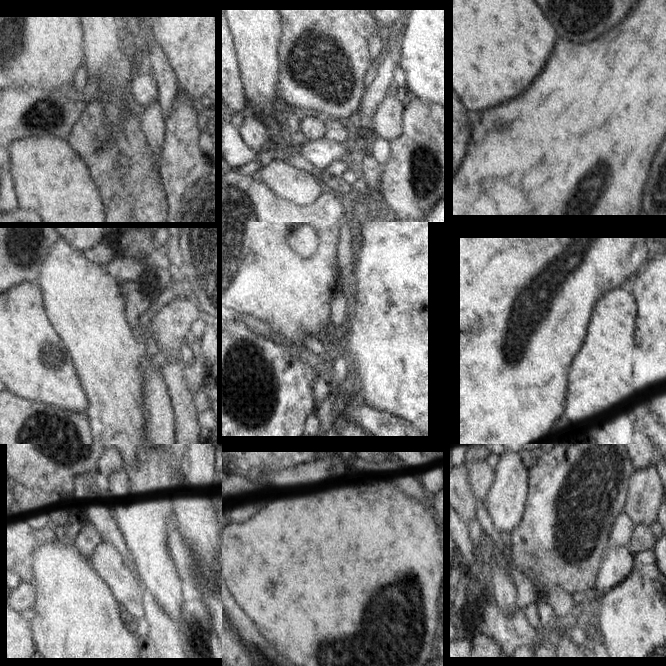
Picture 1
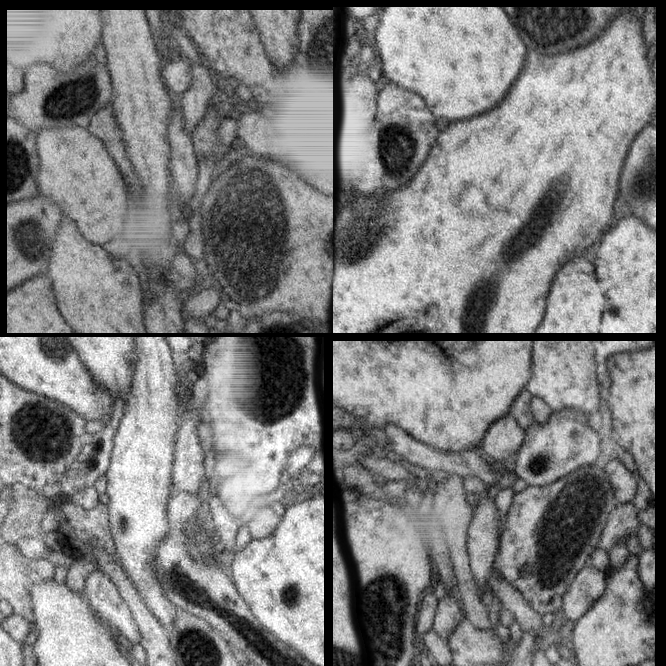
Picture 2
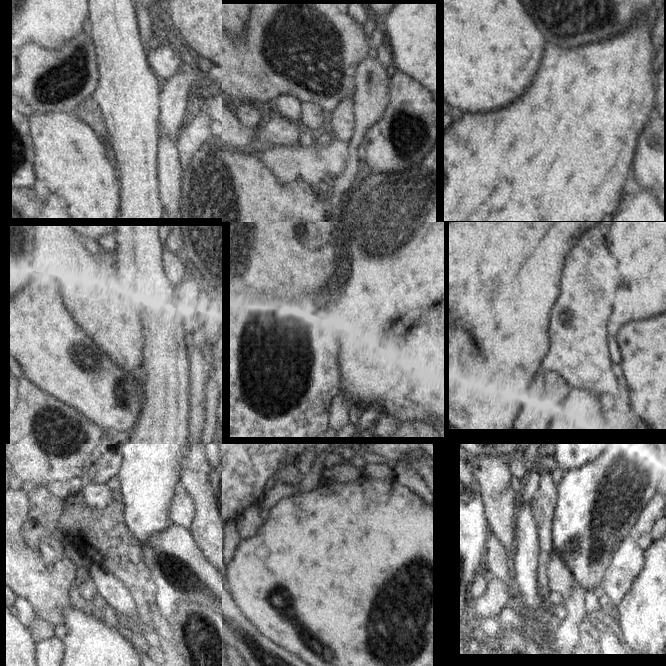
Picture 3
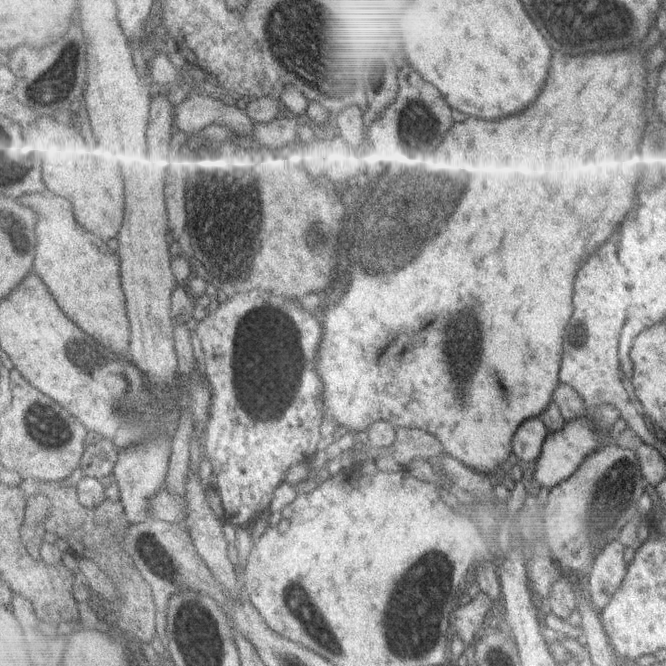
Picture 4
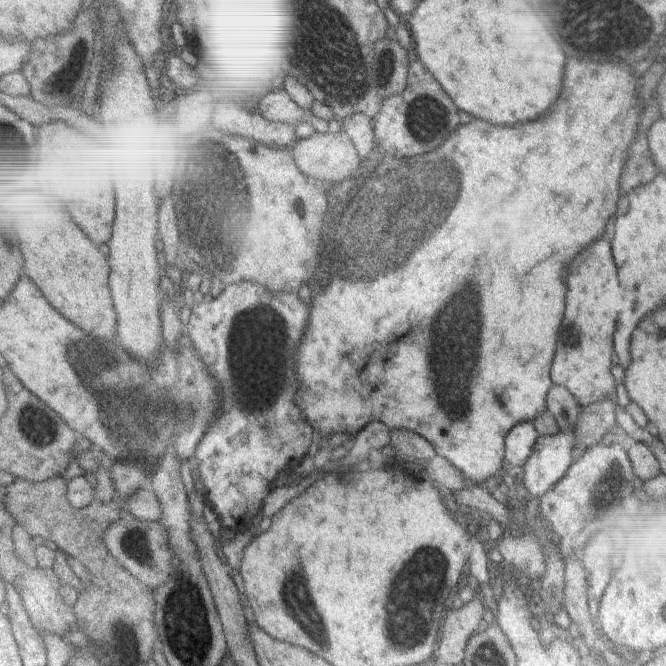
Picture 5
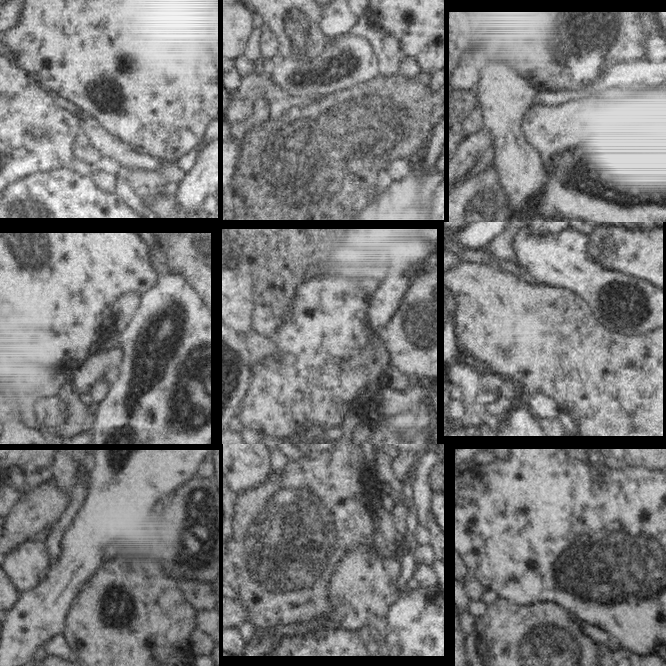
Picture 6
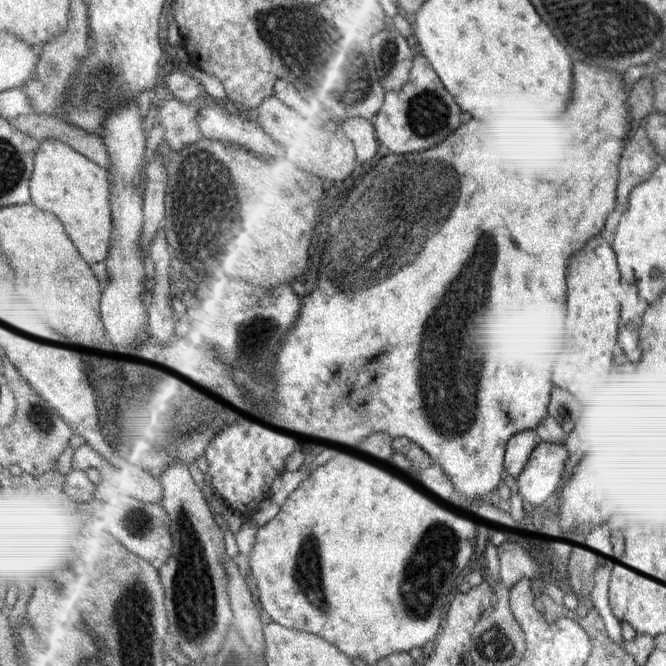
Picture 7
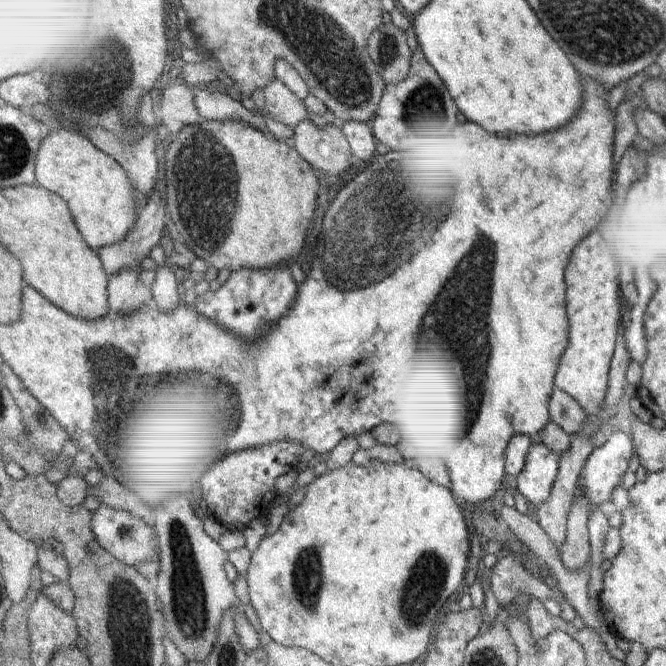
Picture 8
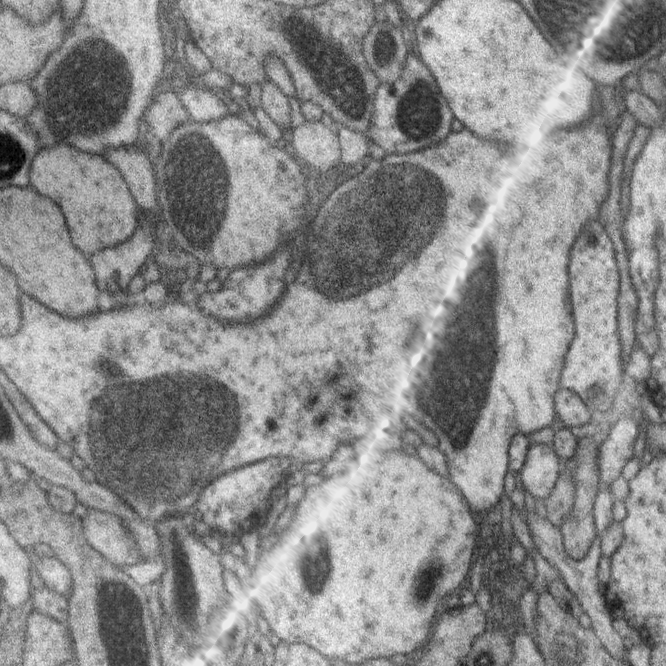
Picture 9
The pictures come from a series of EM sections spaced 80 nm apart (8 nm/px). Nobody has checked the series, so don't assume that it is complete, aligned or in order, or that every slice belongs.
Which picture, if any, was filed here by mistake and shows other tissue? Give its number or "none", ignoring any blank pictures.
6

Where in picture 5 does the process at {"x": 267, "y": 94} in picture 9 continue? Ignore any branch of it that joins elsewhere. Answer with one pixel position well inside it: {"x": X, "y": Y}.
{"x": 278, "y": 106}

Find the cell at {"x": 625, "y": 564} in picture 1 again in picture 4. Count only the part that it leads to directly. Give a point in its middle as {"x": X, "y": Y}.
{"x": 609, "y": 568}

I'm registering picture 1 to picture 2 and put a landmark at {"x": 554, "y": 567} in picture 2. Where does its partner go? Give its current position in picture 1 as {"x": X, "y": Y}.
{"x": 578, "y": 538}

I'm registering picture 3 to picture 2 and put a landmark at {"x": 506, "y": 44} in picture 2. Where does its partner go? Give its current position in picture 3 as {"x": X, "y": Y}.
{"x": 520, "y": 33}

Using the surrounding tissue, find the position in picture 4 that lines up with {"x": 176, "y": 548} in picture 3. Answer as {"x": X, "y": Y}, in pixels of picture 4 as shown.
{"x": 171, "y": 547}

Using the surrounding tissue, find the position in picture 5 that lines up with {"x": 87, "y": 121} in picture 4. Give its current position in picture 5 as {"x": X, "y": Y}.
{"x": 95, "y": 120}

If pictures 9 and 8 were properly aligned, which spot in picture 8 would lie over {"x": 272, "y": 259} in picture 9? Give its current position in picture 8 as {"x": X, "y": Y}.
{"x": 276, "y": 252}

